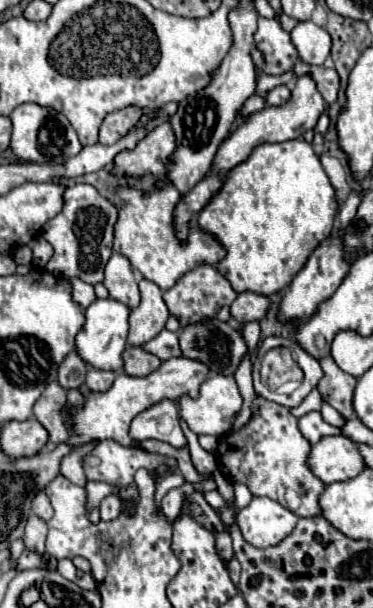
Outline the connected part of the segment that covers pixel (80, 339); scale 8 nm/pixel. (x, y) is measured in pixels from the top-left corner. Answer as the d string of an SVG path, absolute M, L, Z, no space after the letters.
M112 297L96 299L86 309L86 323L76 337L78 355L92 367L110 369L110 371L120 369L122 367L122 351L126 347L126 335L128 335L128 315L130 315L130 309L124 303L120 303Z

